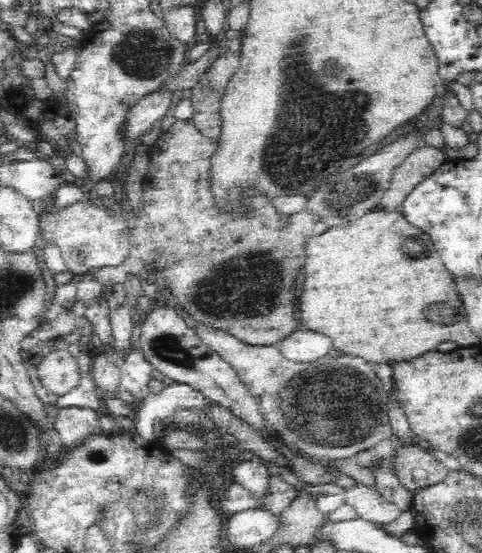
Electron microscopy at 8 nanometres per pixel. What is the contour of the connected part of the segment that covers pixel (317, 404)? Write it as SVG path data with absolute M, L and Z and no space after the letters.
M203 323L197 324L195 331L202 338L203 343L213 349L213 351L217 352L217 355L221 356L221 359L225 360L231 368L233 368L233 371L238 374L241 382L247 387L249 394L254 398L254 401L257 402L258 410L260 410L262 418L264 418L264 421L270 428L281 436L282 440L291 444L295 448L298 448L298 450L303 452L306 456L315 456L315 458L319 458L319 461L321 462L339 460L339 458L351 458L353 454L358 454L359 452L363 452L363 450L369 450L369 448L377 446L377 442L387 440L393 435L393 429L391 429L391 424L389 424L388 415L388 400L391 392L384 387L383 381L377 376L372 364L365 362L365 360L361 360L359 356L337 356L337 358L333 358L333 356L326 355L313 362L297 363L286 360L278 351L276 345L265 346L245 344L240 340L237 340L234 336L221 330L205 326Z

